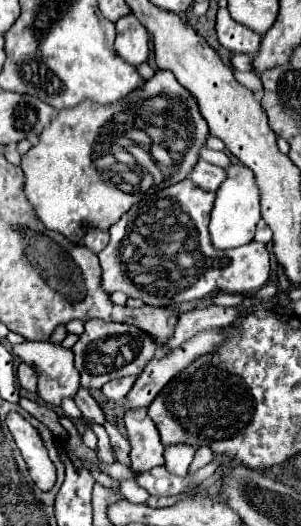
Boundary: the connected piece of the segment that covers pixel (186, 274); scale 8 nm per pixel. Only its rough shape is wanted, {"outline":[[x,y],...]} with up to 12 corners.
{"outline":[[190,179],[132,205],[102,289],[152,307],[260,289],[266,245],[216,249]]}

